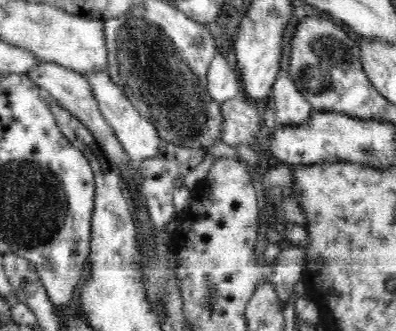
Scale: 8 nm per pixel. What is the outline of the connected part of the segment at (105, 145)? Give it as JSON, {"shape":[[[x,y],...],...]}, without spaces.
{"shape":[[[42,62],[32,70],[29,70],[27,75],[32,82],[39,86],[40,90],[54,98],[61,107],[64,107],[84,123],[84,126],[87,127],[87,130],[94,136],[96,142],[99,143],[100,149],[104,152],[112,167],[121,174],[122,190],[125,192],[127,201],[132,205],[132,211],[136,210],[134,209],[134,204],[138,200],[144,200],[141,190],[142,175],[140,175],[140,168],[138,168],[137,163],[132,162],[132,159],[125,154],[120,142],[116,139],[116,135],[110,129],[108,122],[101,116],[100,109],[97,108],[97,100],[93,97],[87,77],[55,62]]]}

